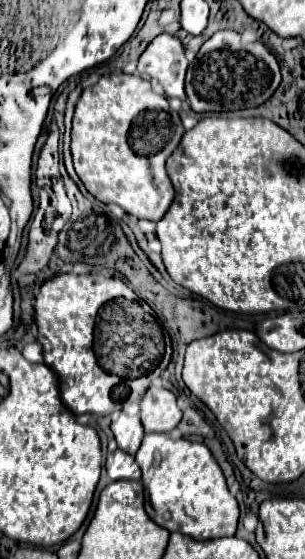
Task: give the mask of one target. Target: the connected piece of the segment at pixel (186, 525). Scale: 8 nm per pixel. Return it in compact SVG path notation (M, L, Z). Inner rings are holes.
M148 433L136 453L136 463L142 469L146 511L154 523L198 541L234 535L240 509L228 493L222 469L206 445L170 439L166 433Z

